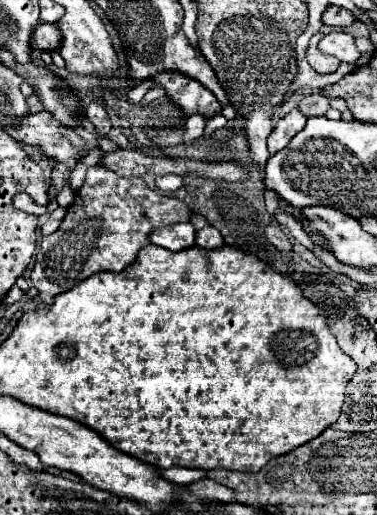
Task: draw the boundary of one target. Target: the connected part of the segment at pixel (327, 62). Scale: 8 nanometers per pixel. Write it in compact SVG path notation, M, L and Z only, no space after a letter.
M316 33L312 39L310 39L310 45L308 45L308 51L306 51L306 59L308 63L312 65L314 71L318 71L320 75L326 75L326 73L334 73L340 65L340 61L336 57L330 57L322 51L318 51L318 41L324 37L324 33Z

